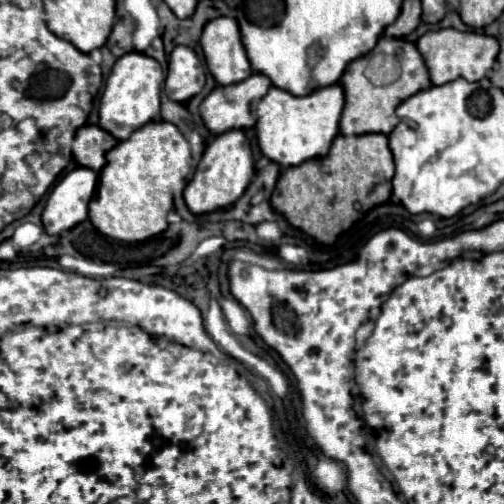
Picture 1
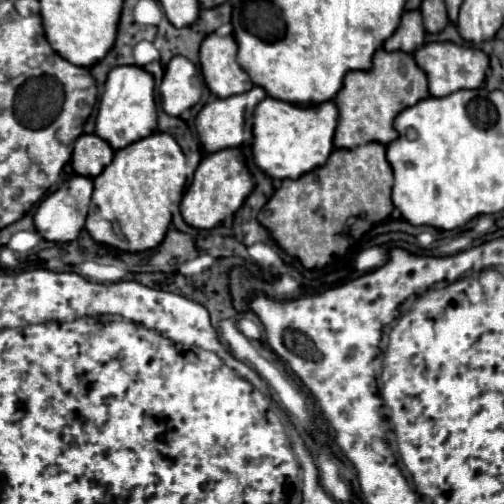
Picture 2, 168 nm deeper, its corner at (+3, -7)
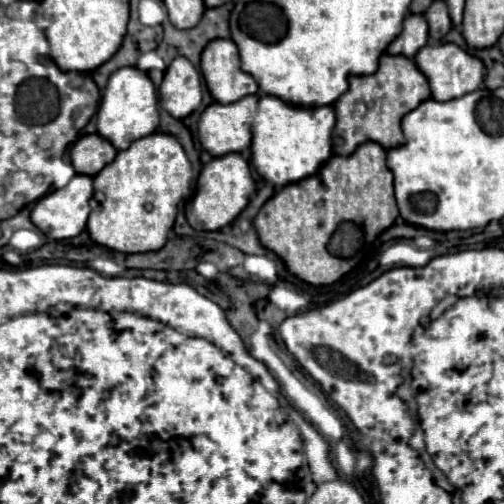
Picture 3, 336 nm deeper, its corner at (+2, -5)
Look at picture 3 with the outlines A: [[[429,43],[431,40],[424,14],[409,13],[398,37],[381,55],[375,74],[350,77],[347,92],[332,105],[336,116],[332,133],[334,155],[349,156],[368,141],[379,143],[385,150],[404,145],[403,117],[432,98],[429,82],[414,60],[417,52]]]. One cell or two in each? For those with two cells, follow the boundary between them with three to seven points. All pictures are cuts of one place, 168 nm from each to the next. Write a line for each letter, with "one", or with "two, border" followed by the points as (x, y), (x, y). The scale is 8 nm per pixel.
A: two, border (386, 52), (403, 54), (413, 59)

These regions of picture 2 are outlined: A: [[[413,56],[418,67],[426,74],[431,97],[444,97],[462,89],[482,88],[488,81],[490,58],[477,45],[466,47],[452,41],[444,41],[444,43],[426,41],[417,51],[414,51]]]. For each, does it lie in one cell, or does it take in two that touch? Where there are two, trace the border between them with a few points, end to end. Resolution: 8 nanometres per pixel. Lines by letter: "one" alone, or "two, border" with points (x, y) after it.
A: one

